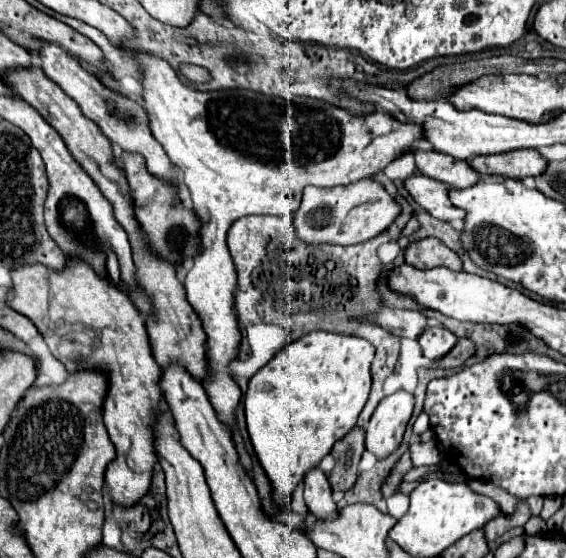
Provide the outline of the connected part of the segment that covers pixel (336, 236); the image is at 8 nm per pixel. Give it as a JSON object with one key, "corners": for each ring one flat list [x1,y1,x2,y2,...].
{"corners":[[359,180,337,188,307,186,303,190,301,206,291,220,295,224,297,238,305,244,359,244,381,234,397,214,399,206,379,182]]}

